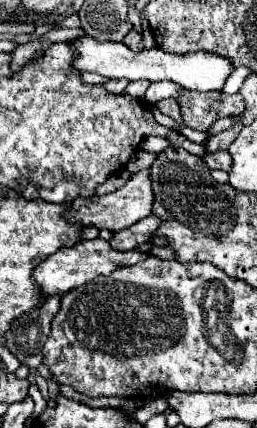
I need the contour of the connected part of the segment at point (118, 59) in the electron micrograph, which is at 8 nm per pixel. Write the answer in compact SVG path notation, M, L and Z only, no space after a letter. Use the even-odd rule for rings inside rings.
M82 36L74 40L72 46L78 50L78 58L74 58L74 66L82 72L96 72L106 78L126 78L126 80L148 80L148 82L170 80L186 90L198 90L198 92L222 90L226 78L234 70L230 60L218 54L202 52L202 50L194 54L178 56L178 54L168 54L160 48L152 48L152 50L142 50L140 54L134 54L122 42L98 42L92 36Z

